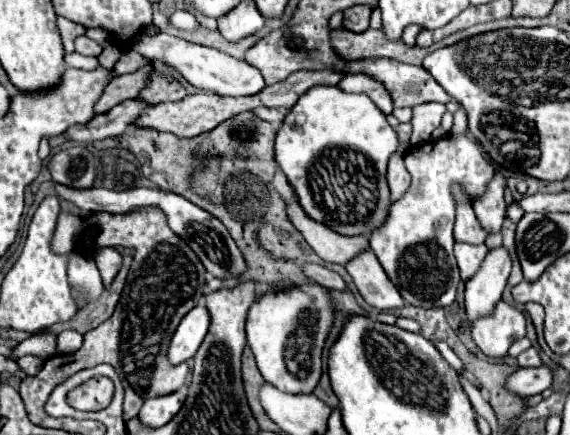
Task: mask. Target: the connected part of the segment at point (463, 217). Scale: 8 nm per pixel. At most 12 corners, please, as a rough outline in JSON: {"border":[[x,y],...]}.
{"border":[[458,184],[452,194],[458,202],[454,240],[484,244],[472,204]]}

